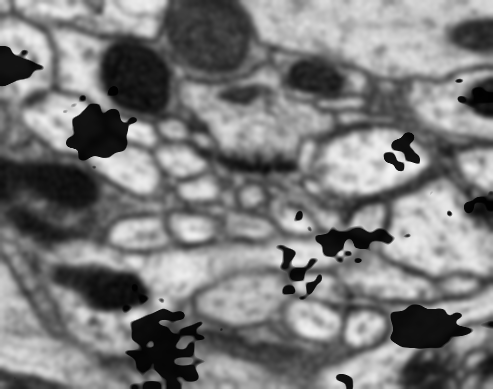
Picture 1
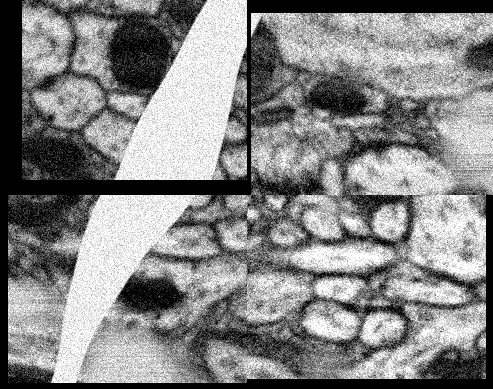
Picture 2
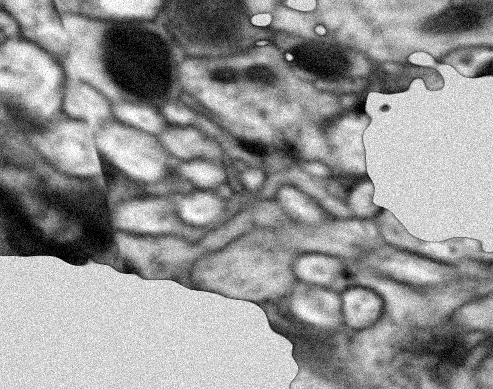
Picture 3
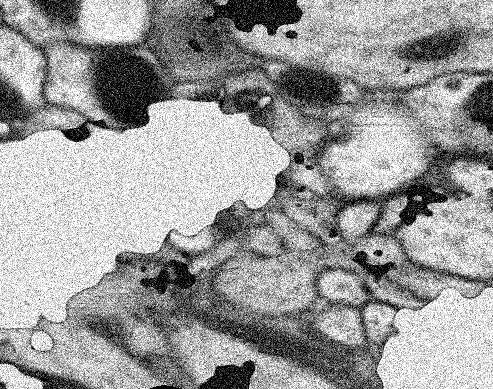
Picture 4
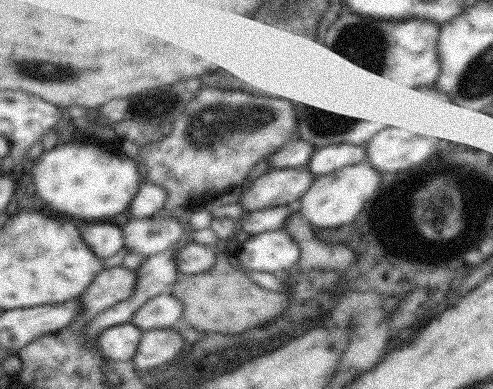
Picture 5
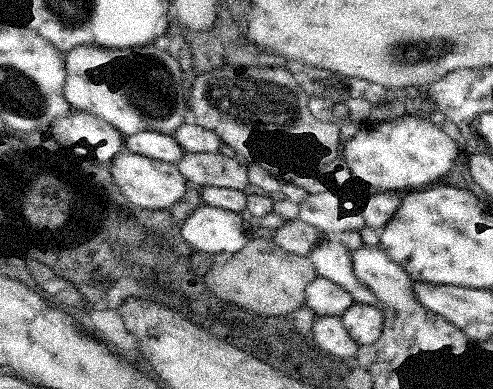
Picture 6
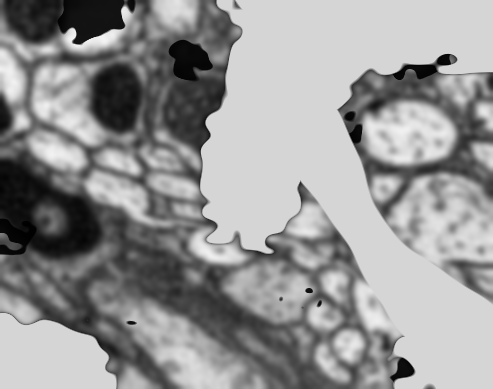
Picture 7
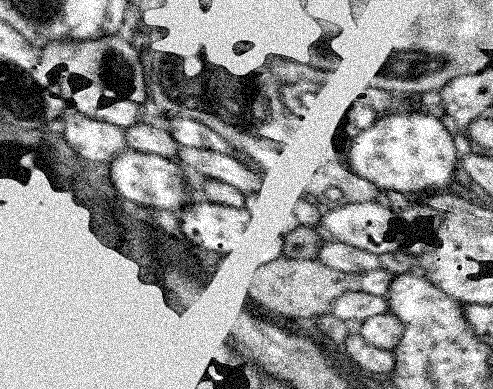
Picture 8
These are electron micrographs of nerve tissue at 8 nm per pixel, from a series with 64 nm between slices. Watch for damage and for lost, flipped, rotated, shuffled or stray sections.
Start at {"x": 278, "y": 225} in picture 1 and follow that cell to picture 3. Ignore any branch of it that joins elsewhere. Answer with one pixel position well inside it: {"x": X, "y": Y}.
{"x": 302, "y": 209}

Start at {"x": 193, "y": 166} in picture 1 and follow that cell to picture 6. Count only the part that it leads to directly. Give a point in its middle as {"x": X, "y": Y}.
{"x": 212, "y": 170}

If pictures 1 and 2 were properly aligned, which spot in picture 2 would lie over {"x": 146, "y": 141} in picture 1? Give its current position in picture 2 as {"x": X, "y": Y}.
{"x": 133, "y": 111}

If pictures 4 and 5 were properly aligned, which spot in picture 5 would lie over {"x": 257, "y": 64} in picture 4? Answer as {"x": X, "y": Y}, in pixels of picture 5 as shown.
{"x": 209, "y": 81}

